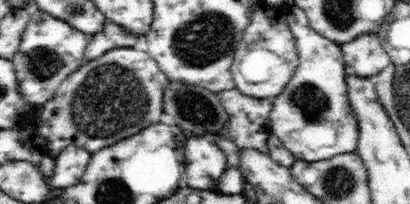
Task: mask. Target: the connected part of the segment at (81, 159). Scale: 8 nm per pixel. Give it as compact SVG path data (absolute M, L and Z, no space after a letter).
M67 146L54 157L56 167L52 177L48 178L49 184L54 188L68 188L78 184L90 159L90 151L79 146Z

